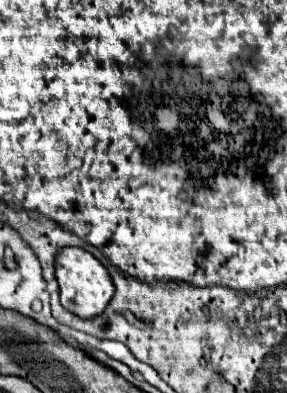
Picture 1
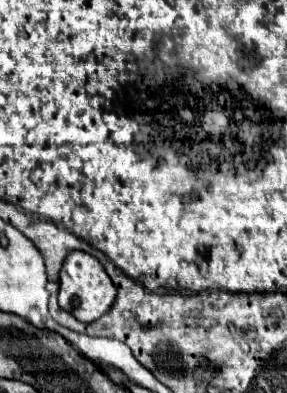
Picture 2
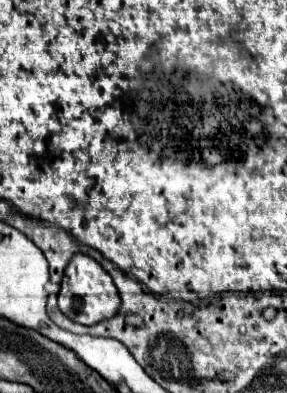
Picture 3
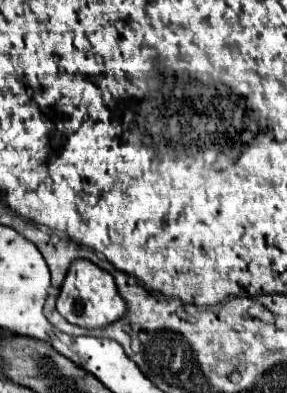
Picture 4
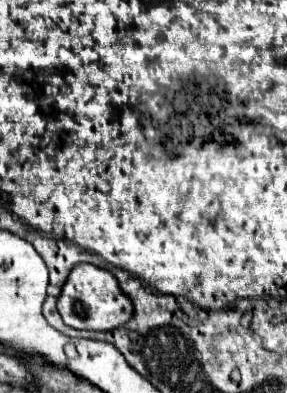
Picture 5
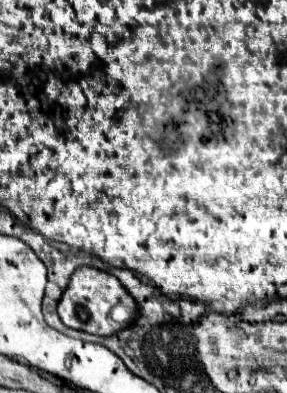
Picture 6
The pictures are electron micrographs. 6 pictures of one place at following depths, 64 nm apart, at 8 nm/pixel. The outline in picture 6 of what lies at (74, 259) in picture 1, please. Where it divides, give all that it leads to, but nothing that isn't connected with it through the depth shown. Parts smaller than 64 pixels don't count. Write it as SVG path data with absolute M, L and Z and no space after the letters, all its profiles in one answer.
M84 266L72 274L72 278L58 302L58 314L60 314L60 320L68 328L82 330L82 332L96 334L96 336L112 336L124 328L110 318L110 310L116 304L126 304L128 308L132 308L134 316L138 316L138 306L136 306L134 298L122 288L118 278L114 278L112 274L106 274L106 272L98 272L90 266Z

